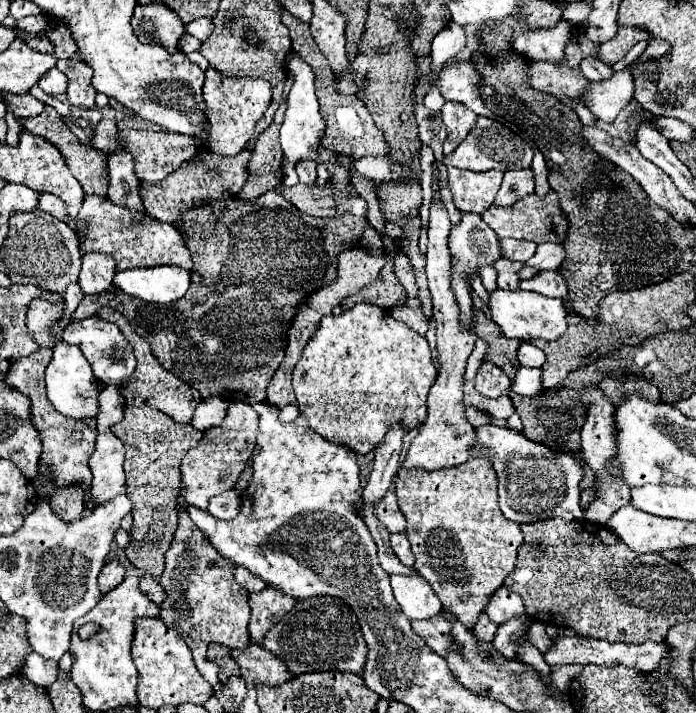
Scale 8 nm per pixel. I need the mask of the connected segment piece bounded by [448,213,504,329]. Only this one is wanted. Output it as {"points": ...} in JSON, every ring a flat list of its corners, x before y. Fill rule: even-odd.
{"points":[[460,213,460,223,456,223,450,229,448,237,448,249,452,257,452,293,456,295,456,301,460,303,460,327,472,329,474,319,474,297,472,297,472,275,480,273,482,267,494,265,498,259,504,257,500,251,500,237,496,231,484,223,480,213]]}

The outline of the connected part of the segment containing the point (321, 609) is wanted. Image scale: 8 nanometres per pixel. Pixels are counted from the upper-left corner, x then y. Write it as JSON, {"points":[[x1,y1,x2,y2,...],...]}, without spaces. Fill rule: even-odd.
{"points":[[312,597,298,601,292,611,294,615,284,615,284,619,274,625,262,641,262,647,282,659,292,675,312,671,342,671,358,675,364,673,368,655,366,641,362,637,360,623,354,611,344,601,334,597]]}

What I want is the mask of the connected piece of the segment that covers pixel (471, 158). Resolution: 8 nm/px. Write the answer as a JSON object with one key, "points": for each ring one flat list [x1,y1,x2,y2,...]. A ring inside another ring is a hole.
{"points":[[482,115,478,117,478,123,468,133,468,137,454,149,454,153,450,157,444,157,444,163,448,167,470,169,470,171,490,171,490,169,508,171,508,169,530,169,532,157,534,157,532,147,520,135,516,135,502,123]]}

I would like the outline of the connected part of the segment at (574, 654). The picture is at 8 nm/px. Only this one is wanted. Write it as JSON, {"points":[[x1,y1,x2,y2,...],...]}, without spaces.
{"points":[[556,637,552,647,544,653,544,661,548,665,568,665,568,663,596,663,604,667,614,667,614,665,626,665,626,667,636,667,640,671,654,671,660,661,670,657,670,649,666,641,662,643,642,643,642,645,628,645,628,643,610,643,610,641,600,641,600,639,580,639,580,637]]}

